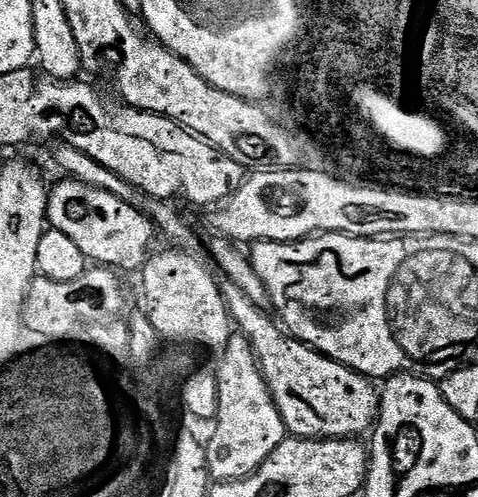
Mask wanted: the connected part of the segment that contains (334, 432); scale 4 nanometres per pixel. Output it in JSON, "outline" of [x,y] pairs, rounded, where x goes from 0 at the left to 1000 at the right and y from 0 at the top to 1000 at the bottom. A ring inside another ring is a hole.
{"outline":[[[467,567],[462,588],[487,656],[527,694],[540,740],[609,877],[628,883],[736,883],[757,879],[757,873],[764,877],[780,861],[791,841],[795,795],[768,757],[751,755],[736,740],[615,680],[571,640],[565,644],[550,620],[519,606],[494,573]]]}

